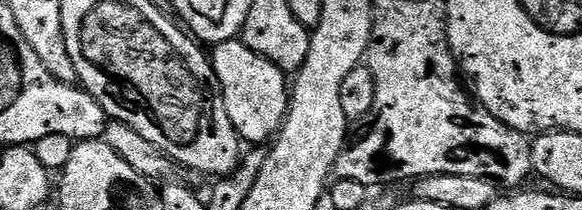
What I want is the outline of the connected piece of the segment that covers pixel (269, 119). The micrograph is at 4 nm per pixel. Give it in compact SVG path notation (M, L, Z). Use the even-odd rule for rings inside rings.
M237 39L216 44L211 51L213 73L221 87L221 96L231 117L231 125L246 144L265 143L276 136L289 111L291 83L286 72L280 71L271 61L259 57L247 45Z

